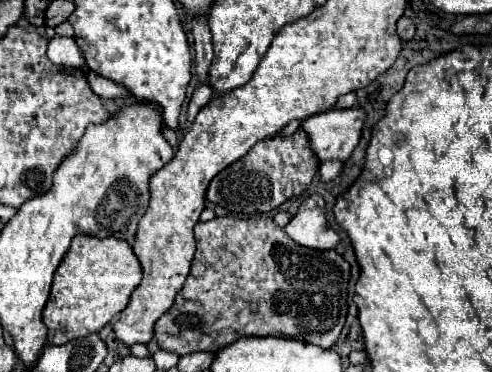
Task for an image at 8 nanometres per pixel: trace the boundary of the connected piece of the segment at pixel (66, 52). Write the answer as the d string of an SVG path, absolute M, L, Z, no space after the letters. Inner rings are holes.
M55 35L49 41L49 49L47 49L47 57L51 59L51 63L55 65L65 65L65 67L83 67L83 55L79 45L75 43L73 37L59 37Z

